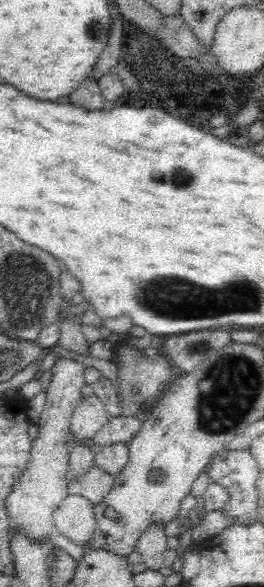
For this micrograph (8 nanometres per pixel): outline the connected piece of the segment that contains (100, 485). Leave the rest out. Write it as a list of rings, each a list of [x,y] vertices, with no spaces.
[[[94,465],[77,483],[68,486],[68,494],[75,494],[87,498],[93,506],[104,502],[113,486],[113,476],[104,474]]]

